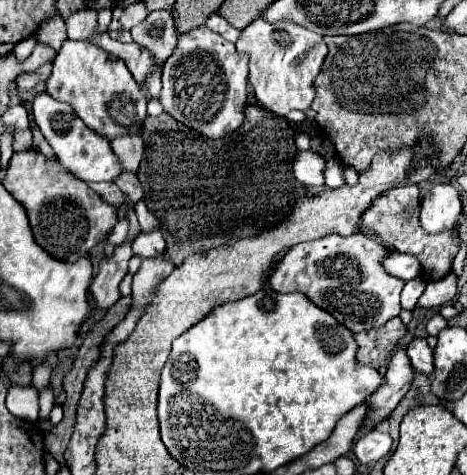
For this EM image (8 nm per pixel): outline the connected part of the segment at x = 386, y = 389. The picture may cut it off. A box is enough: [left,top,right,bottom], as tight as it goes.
[366,349,414,427]

